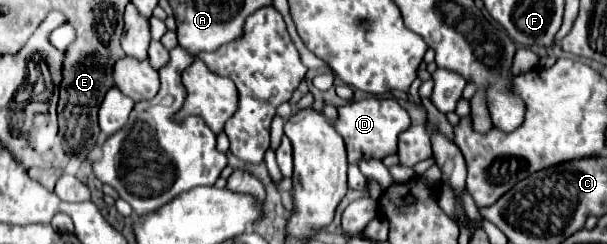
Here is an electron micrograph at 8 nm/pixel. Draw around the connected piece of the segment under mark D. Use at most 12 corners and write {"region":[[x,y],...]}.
{"region":[[393,98],[337,108],[349,164],[383,160],[411,126]]}

